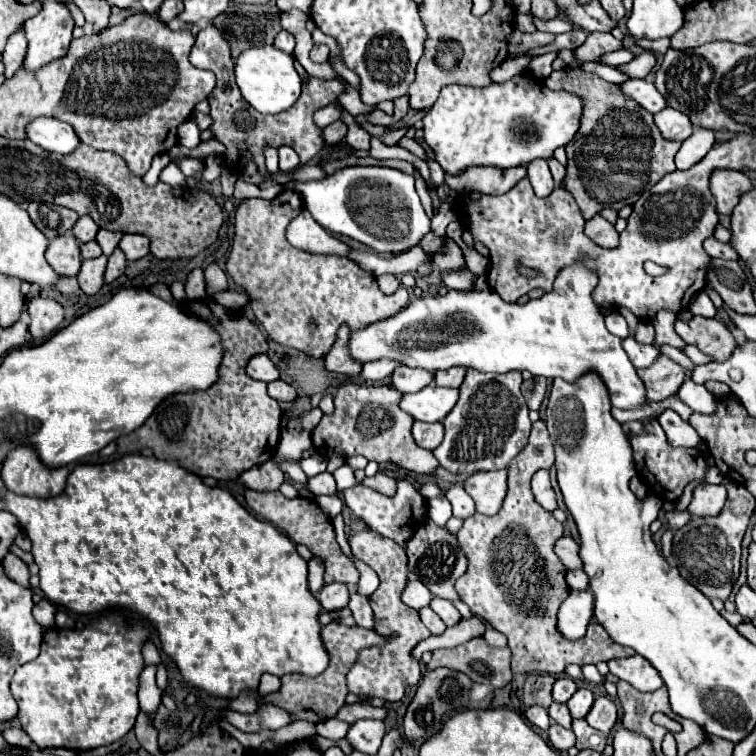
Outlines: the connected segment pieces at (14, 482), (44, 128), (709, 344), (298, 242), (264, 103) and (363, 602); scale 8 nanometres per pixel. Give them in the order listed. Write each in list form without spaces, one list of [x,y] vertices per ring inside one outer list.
[[[29,446],[11,450],[1,470],[1,478],[7,490],[35,498],[51,498],[61,494],[65,490],[67,476],[67,468],[43,466],[35,450],[31,450]]]
[[[35,118],[27,124],[27,138],[37,146],[43,146],[49,152],[69,154],[81,146],[73,126],[57,118]]]
[[[693,316],[689,322],[677,320],[675,330],[687,344],[695,344],[715,362],[725,362],[737,348],[737,342],[731,336],[729,328],[717,318]]]
[[[303,210],[297,218],[287,226],[287,240],[309,254],[333,254],[333,256],[349,256],[351,246],[329,234],[321,224],[313,220],[309,210]]]
[[[255,46],[241,52],[235,60],[235,82],[243,98],[261,114],[279,114],[289,110],[301,92],[301,76],[293,66],[293,58],[275,46]]]
[[[359,592],[351,594],[349,610],[353,612],[353,618],[355,618],[355,622],[357,622],[359,626],[369,628],[369,630],[375,626],[373,610],[371,610],[371,606],[369,606],[369,598],[367,598],[367,596],[363,596],[363,594],[359,594]]]

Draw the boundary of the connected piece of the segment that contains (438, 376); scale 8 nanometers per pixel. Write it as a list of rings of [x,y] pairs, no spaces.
[[[449,368],[449,370],[437,370],[435,372],[435,384],[447,386],[447,388],[459,388],[465,376],[465,368]]]

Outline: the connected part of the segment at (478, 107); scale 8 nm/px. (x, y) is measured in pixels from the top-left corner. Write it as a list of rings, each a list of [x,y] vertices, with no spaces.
[[[523,72],[505,84],[491,84],[485,88],[469,86],[445,86],[437,102],[423,116],[423,134],[425,142],[435,150],[437,162],[449,174],[459,174],[467,166],[499,166],[511,168],[519,164],[529,164],[535,158],[551,158],[555,148],[571,142],[579,128],[581,102],[571,102],[577,98],[567,92],[553,92],[547,86],[541,86],[531,72]]]

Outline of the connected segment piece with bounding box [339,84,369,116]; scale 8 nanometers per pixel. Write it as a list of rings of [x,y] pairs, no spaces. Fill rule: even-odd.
[[[347,84],[347,90],[339,96],[339,102],[341,102],[341,104],[343,104],[343,108],[345,108],[349,114],[353,114],[353,116],[355,116],[355,114],[369,112],[369,106],[361,102],[359,92],[357,92],[355,88],[351,88],[349,84]]]

